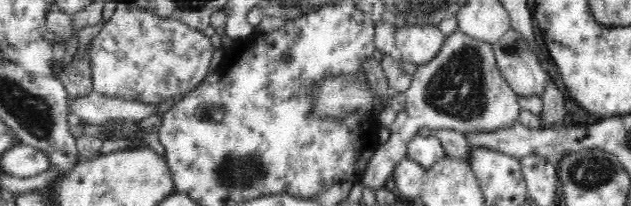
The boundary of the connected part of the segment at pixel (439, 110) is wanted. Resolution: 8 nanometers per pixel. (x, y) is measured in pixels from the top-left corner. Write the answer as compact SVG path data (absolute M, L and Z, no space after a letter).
M454 31L445 41L441 52L437 53L429 64L420 65L413 75L412 85L408 87L404 94L406 107L402 113L398 113L394 122L389 126L391 135L386 144L380 145L376 153L370 158L368 167L361 181L365 187L377 189L384 188L384 183L402 158L407 157L407 147L411 140L418 135L420 127L428 127L434 130L456 130L460 133L478 133L478 131L494 131L502 129L518 122L518 115L523 109L518 103L519 95L513 91L511 86L504 80L497 61L495 60L492 45L486 41L481 41L462 33Z

